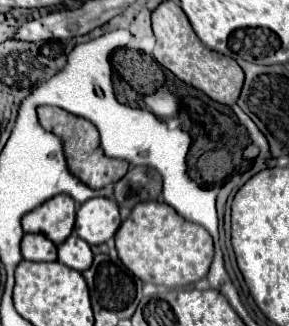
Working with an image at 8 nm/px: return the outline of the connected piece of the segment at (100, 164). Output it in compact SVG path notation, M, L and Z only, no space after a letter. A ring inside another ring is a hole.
M37 107L37 117L39 117L39 123L45 131L51 131L55 133L61 141L63 141L63 153L65 153L65 159L67 159L67 167L69 171L79 179L83 181L87 187L91 189L101 189L109 183L117 183L129 169L129 163L127 161L121 161L121 159L111 159L103 153L101 145L99 145L99 133L97 133L97 127L93 127L91 121L87 119L81 119L77 115L71 115L59 107Z

